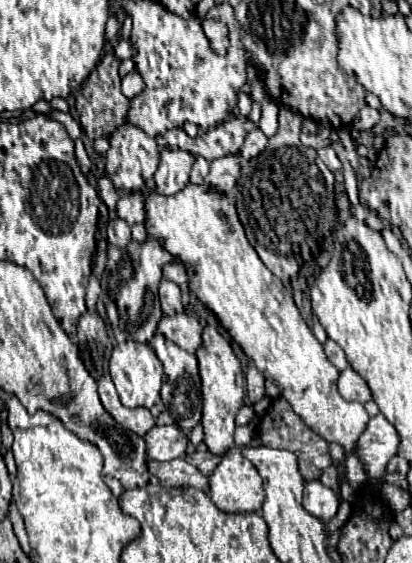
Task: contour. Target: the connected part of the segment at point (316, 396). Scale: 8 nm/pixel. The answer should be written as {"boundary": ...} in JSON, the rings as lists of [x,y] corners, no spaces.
{"boundary":[[[188,183],[186,189],[182,189],[174,197],[158,197],[158,193],[152,193],[146,199],[146,227],[150,237],[164,239],[164,247],[170,253],[178,255],[182,263],[190,265],[190,269],[194,271],[190,289],[220,319],[220,323],[226,327],[232,339],[258,365],[258,371],[278,385],[282,397],[292,405],[294,413],[306,423],[306,427],[310,427],[316,435],[320,435],[328,443],[340,443],[346,453],[356,453],[358,439],[366,431],[370,417],[362,403],[344,401],[340,397],[336,389],[340,371],[324,355],[322,345],[312,335],[298,307],[294,305],[292,293],[262,263],[256,249],[248,243],[238,213],[234,205],[228,201],[228,197],[208,191],[206,185],[192,185],[192,183]]]}

